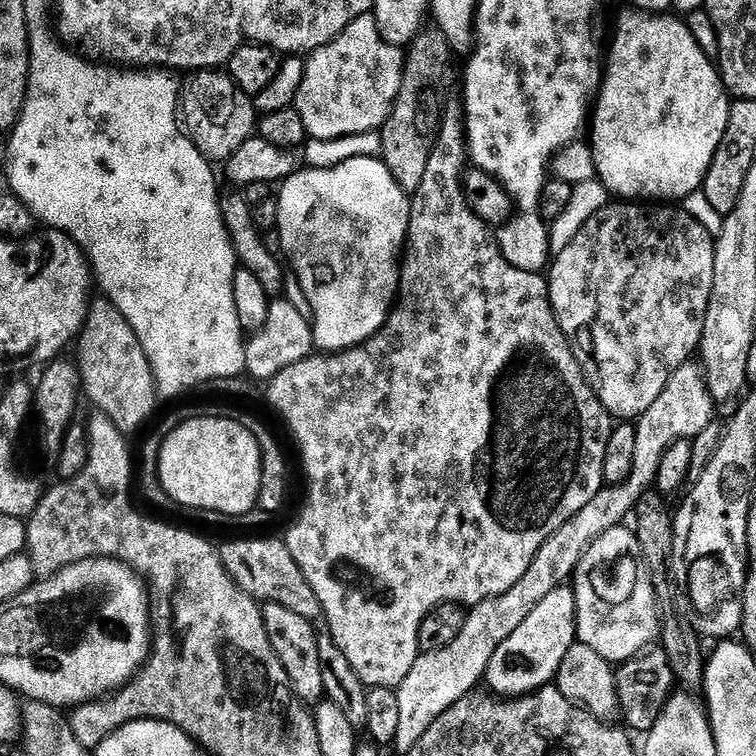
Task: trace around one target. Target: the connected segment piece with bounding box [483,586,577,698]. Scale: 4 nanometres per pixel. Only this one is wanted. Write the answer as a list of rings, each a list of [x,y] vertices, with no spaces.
[[[561,586],[542,599],[522,626],[498,646],[485,671],[483,683],[489,684],[487,687],[500,698],[528,696],[539,688],[547,688],[555,681],[562,658],[566,658],[566,650],[575,643],[576,594],[571,587]]]

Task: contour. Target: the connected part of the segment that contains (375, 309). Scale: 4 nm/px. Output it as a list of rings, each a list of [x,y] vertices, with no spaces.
[[[360,156],[360,157],[352,157],[348,161],[342,162],[340,165],[336,165],[333,168],[311,168],[305,167],[305,172],[303,170],[297,170],[292,173],[291,176],[288,177],[287,180],[283,181],[279,185],[280,188],[280,197],[276,200],[276,232],[280,235],[280,248],[282,251],[288,255],[287,263],[290,265],[292,263],[292,268],[296,271],[296,280],[300,283],[300,288],[304,291],[304,296],[308,299],[307,307],[310,309],[310,323],[312,325],[312,338],[315,344],[315,347],[319,349],[321,353],[331,354],[334,352],[342,352],[345,348],[353,348],[356,345],[357,340],[364,340],[368,337],[369,332],[375,332],[376,328],[381,324],[382,319],[384,318],[384,309],[390,308],[390,298],[394,297],[398,292],[398,287],[400,285],[400,265],[402,263],[402,253],[403,249],[401,247],[401,240],[403,239],[403,235],[405,235],[407,231],[407,227],[409,225],[410,219],[410,210],[412,209],[412,202],[409,196],[409,193],[406,193],[402,190],[402,186],[398,186],[396,182],[394,182],[394,178],[390,174],[390,170],[384,164],[383,160],[375,157],[375,156]]]

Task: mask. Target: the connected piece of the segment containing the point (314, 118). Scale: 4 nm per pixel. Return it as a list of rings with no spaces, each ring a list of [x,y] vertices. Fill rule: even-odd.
[[[372,14],[360,16],[354,22],[350,22],[350,26],[346,26],[346,30],[338,34],[338,38],[311,52],[304,60],[304,77],[294,105],[298,114],[302,114],[302,122],[309,137],[313,140],[334,140],[365,132],[376,132],[383,128],[402,86],[404,58],[405,53],[401,49],[384,41],[376,25],[376,17]]]

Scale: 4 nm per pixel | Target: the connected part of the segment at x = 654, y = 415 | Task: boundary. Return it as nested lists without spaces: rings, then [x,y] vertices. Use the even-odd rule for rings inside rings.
[[[689,362],[674,370],[670,382],[666,382],[662,394],[658,394],[654,406],[650,406],[650,410],[646,410],[646,414],[642,414],[634,424],[637,438],[634,454],[638,458],[648,452],[649,473],[655,474],[662,462],[662,454],[666,454],[670,445],[679,440],[693,441],[698,434],[702,434],[702,430],[706,430],[706,426],[714,423],[712,407],[714,401],[699,363]]]

